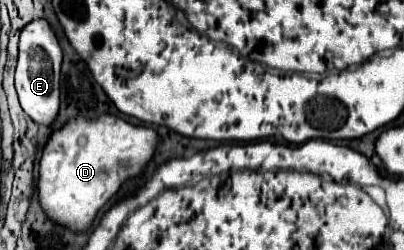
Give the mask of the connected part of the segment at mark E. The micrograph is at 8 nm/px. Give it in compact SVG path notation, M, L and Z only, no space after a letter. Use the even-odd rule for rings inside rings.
M34 19L22 29L20 35L20 55L16 67L16 91L20 97L20 105L24 113L38 123L40 127L50 127L60 109L60 65L62 65L62 49L48 21Z

